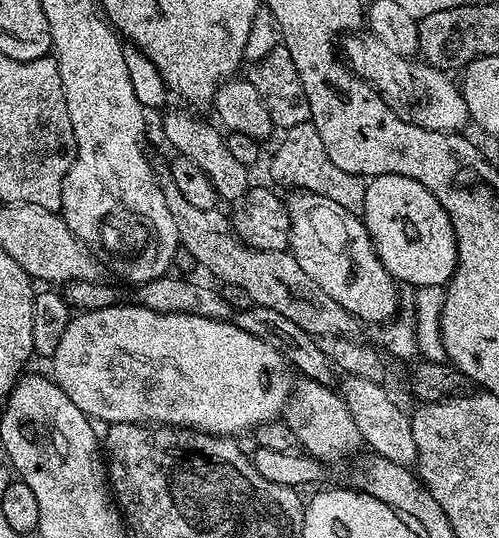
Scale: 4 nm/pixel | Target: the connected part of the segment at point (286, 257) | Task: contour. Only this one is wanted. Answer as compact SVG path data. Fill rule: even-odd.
M171 182L162 183L163 198L167 198L167 207L171 209L171 218L175 218L175 226L179 230L181 248L197 264L202 264L213 276L218 276L221 284L239 286L253 299L254 304L267 306L267 310L275 310L286 318L291 318L295 326L303 326L307 334L318 338L327 336L356 337L359 321L351 315L339 302L327 298L311 278L295 262L293 253L264 252L258 248L250 248L237 235L234 225L221 213L220 207L211 210L198 210L191 206L183 194L179 194L179 186Z

